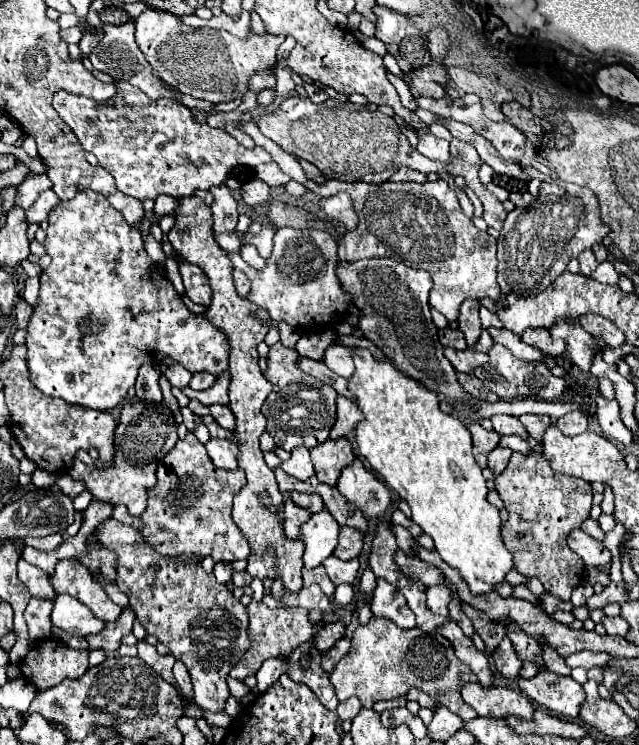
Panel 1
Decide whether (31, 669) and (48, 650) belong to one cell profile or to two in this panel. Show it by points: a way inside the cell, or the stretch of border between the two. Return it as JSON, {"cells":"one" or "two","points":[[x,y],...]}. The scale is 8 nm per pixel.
{"cells":"one","points":[[44,664]]}

